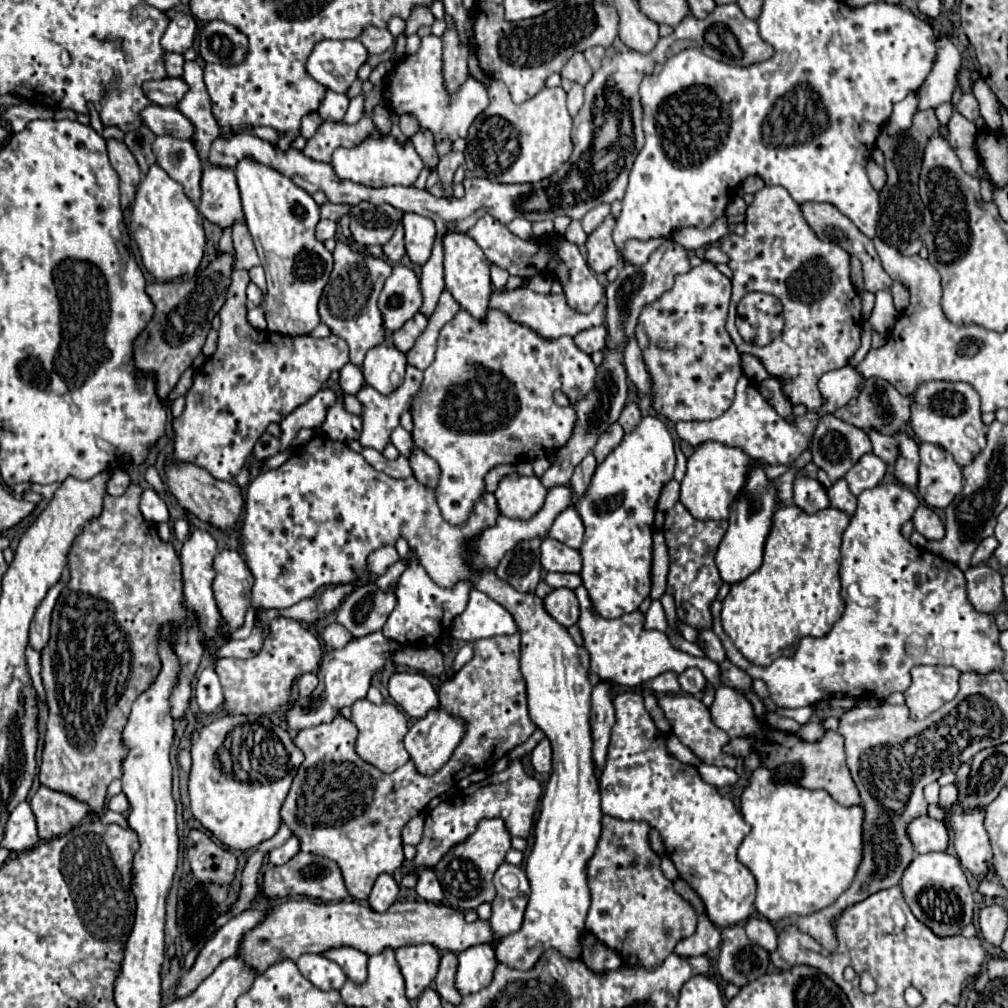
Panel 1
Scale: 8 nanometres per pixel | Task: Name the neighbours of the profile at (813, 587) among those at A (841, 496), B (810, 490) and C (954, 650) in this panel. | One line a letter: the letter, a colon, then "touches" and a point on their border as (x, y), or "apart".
A: touches (840, 510)
B: touches (808, 512)
C: touches (803, 636)

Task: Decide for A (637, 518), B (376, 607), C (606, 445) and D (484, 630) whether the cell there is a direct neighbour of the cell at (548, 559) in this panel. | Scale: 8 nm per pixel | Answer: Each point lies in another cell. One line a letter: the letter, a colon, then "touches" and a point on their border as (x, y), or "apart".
A: touches (581, 561)
B: apart
C: apart
D: apart

